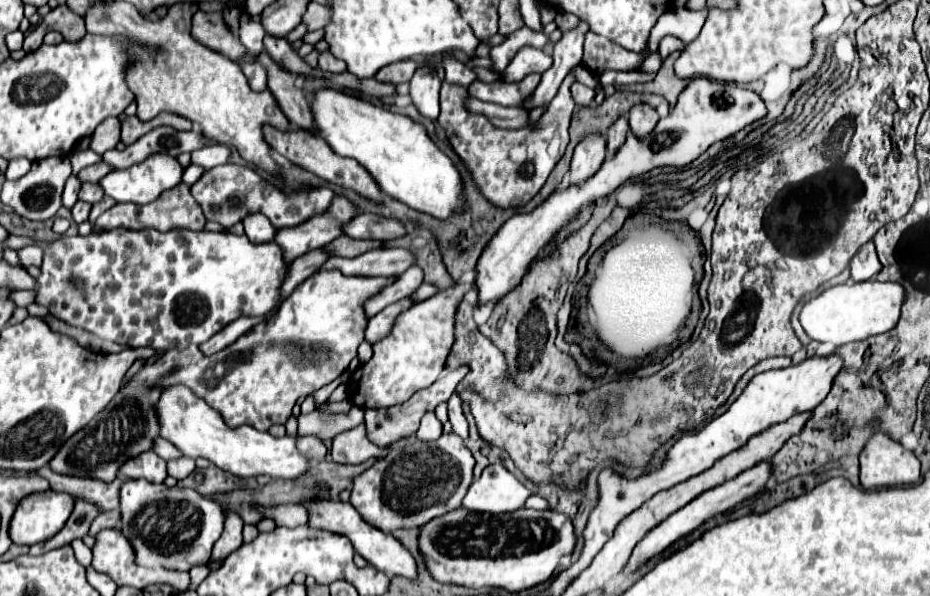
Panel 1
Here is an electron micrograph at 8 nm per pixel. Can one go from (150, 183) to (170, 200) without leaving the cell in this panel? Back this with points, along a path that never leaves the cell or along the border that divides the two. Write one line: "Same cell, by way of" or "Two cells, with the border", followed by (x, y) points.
Two cells, with the border (116, 203), (131, 202), (137, 205), (146, 205), (156, 201), (165, 191), (177, 187), (182, 182)

